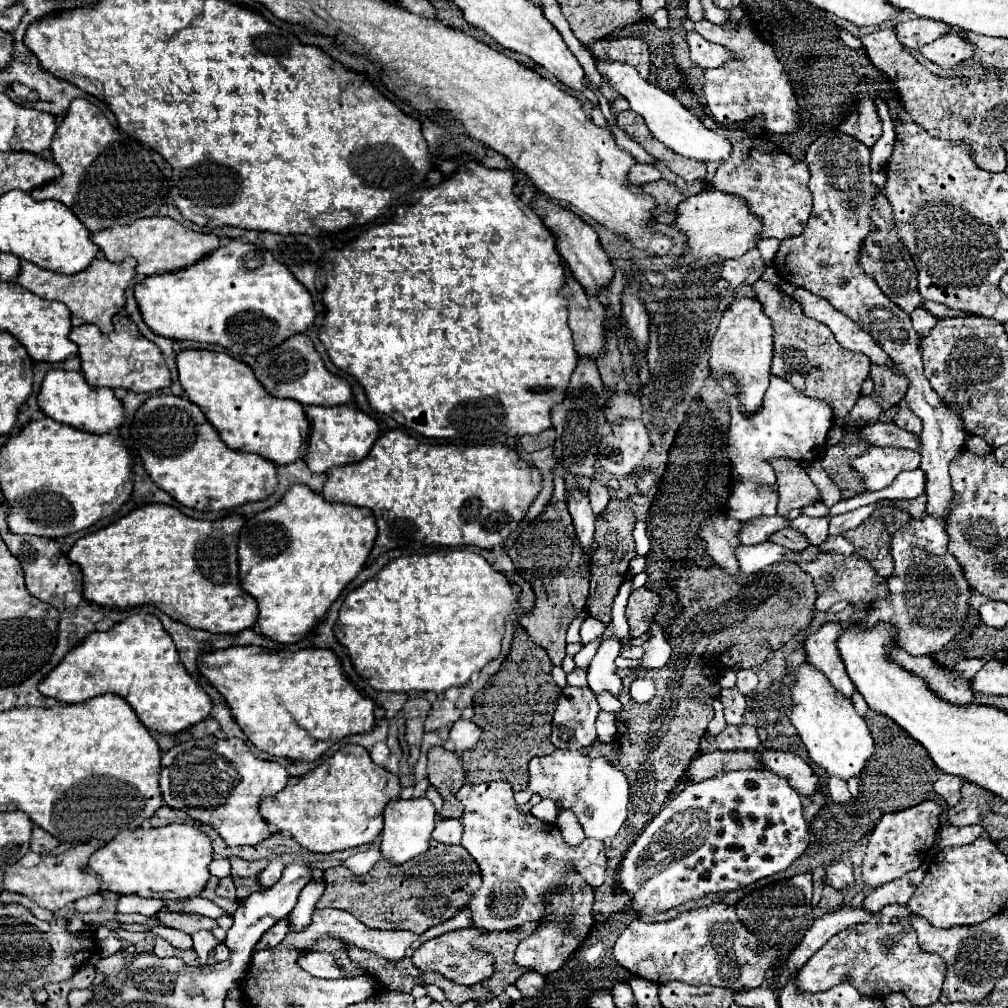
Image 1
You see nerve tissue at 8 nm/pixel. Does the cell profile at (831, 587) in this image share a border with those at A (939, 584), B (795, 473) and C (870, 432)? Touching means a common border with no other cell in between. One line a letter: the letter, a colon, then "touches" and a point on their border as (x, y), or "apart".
A: touches (881, 598)
B: apart
C: apart

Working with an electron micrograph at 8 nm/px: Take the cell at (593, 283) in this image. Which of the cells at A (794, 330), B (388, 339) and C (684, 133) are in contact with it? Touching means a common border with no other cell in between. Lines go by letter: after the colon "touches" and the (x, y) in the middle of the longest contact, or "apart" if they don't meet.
A: apart
B: touches (554, 242)
C: apart

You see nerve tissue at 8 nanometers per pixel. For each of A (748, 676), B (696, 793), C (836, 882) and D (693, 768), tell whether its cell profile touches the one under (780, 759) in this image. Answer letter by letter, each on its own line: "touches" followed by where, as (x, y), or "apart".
A: apart
B: touches (785, 779)
C: apart
D: touches (759, 759)

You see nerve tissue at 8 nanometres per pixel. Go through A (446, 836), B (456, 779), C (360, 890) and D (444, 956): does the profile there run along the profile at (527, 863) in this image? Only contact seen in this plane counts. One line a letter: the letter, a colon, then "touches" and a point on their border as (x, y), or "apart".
A: touches (463, 831)
B: touches (459, 800)
C: touches (479, 872)
D: touches (476, 928)

